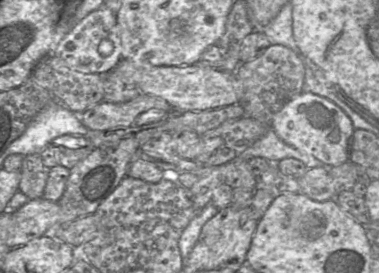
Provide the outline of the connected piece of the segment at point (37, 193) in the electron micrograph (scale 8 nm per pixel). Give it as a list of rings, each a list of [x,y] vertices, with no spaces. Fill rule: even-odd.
[[[40,154],[24,156],[19,170],[19,191],[29,199],[42,198],[50,169],[42,163]]]

